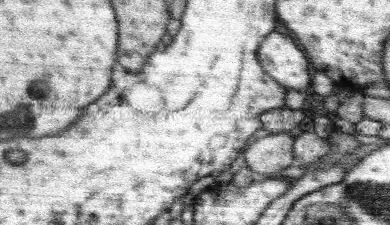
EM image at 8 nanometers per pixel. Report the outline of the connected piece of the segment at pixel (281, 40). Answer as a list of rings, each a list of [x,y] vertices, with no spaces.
[[[273,32],[260,44],[258,58],[267,74],[280,85],[306,96],[311,94],[312,79],[317,69],[310,63],[310,57],[304,53],[304,47],[294,35]]]

